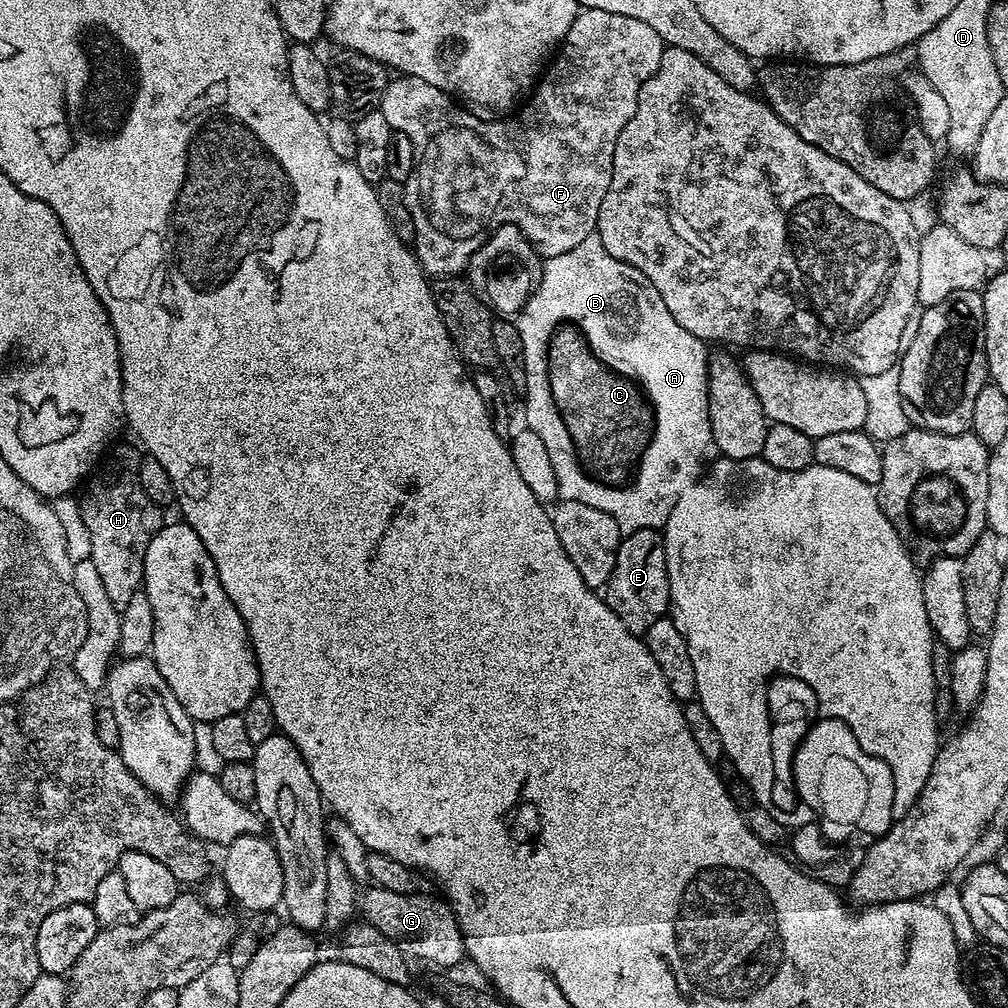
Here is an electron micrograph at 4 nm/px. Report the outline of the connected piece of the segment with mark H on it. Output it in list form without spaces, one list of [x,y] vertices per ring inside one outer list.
[[[119,444],[111,449],[112,457],[110,452],[99,471],[87,481],[88,493],[81,495],[79,502],[82,522],[86,522],[86,530],[90,530],[90,554],[102,578],[103,589],[112,607],[123,610],[126,602],[141,591],[146,546],[150,546],[154,534],[164,527],[166,517],[160,513],[163,512],[161,505],[146,498],[146,490],[142,490],[142,482],[138,482],[141,457],[136,456],[130,445]]]

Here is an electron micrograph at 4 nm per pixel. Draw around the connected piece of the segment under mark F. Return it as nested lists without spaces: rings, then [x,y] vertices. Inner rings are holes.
[[[580,8],[574,18],[574,26],[570,26],[564,43],[559,45],[550,67],[541,75],[534,91],[527,97],[523,107],[507,118],[488,119],[475,116],[472,111],[461,107],[445,89],[430,86],[430,82],[422,82],[422,78],[400,74],[389,79],[386,90],[380,99],[378,111],[384,115],[386,122],[390,122],[393,132],[406,134],[406,138],[410,138],[410,142],[414,142],[416,165],[410,178],[403,181],[404,202],[412,215],[416,231],[414,241],[416,260],[425,273],[432,278],[460,276],[467,269],[473,254],[488,241],[488,237],[493,232],[497,232],[504,224],[518,226],[518,230],[522,230],[522,234],[526,234],[528,241],[536,245],[541,257],[544,258],[566,254],[566,250],[574,250],[574,246],[578,246],[578,242],[582,242],[582,238],[593,235],[598,222],[598,210],[602,206],[602,198],[606,198],[606,190],[610,186],[614,146],[618,142],[618,134],[622,134],[622,126],[626,126],[626,122],[630,122],[630,118],[634,118],[634,110],[638,106],[638,90],[642,90],[644,83],[658,70],[658,62],[662,62],[665,47],[664,39],[646,22],[638,22],[638,18],[626,18],[626,14],[610,14],[610,10]]]

